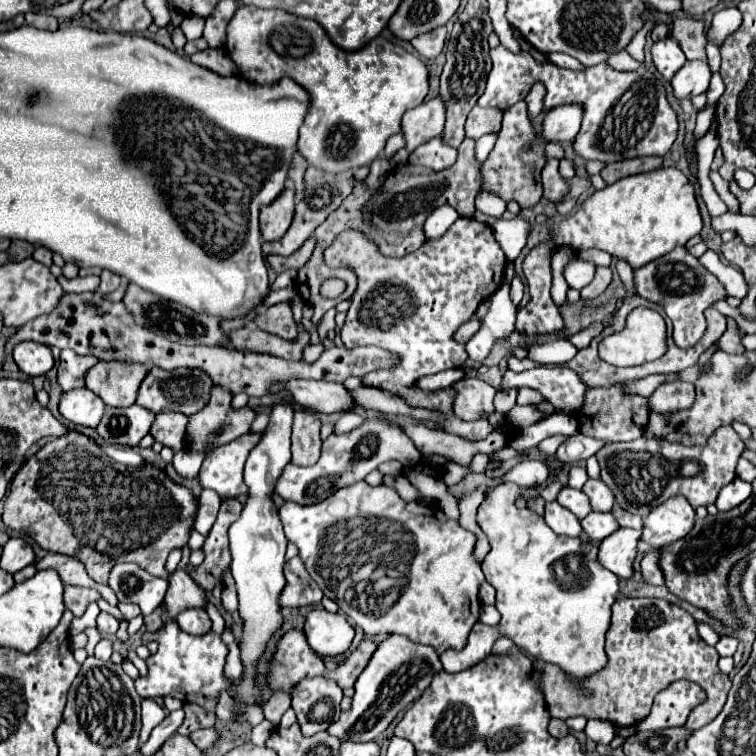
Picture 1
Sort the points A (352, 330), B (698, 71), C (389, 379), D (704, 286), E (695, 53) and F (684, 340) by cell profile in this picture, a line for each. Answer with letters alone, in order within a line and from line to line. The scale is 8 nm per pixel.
A C
B
D F
E

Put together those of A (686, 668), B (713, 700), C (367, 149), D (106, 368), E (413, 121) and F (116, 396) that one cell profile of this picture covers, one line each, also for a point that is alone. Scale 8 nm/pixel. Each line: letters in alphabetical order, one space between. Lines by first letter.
A B
C
D F
E

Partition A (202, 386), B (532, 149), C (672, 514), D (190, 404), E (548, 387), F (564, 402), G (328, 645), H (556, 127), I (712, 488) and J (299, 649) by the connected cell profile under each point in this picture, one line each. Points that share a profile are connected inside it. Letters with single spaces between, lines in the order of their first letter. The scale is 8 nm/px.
A D
B
C
E F
G
H
I
J

